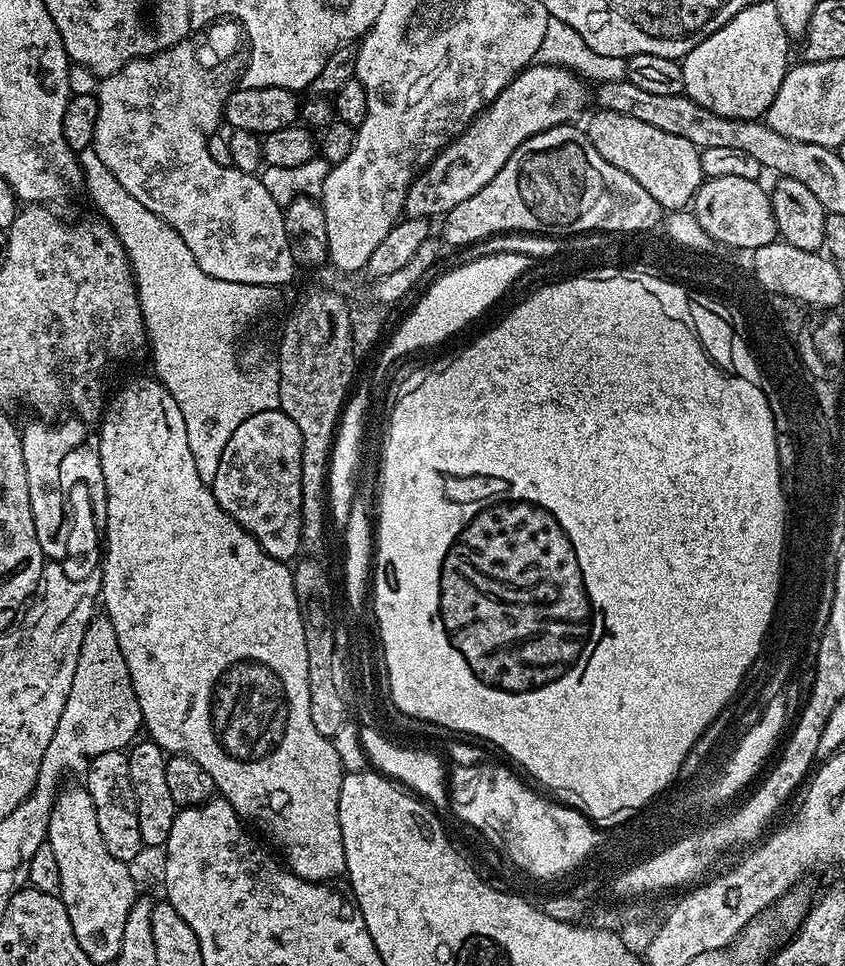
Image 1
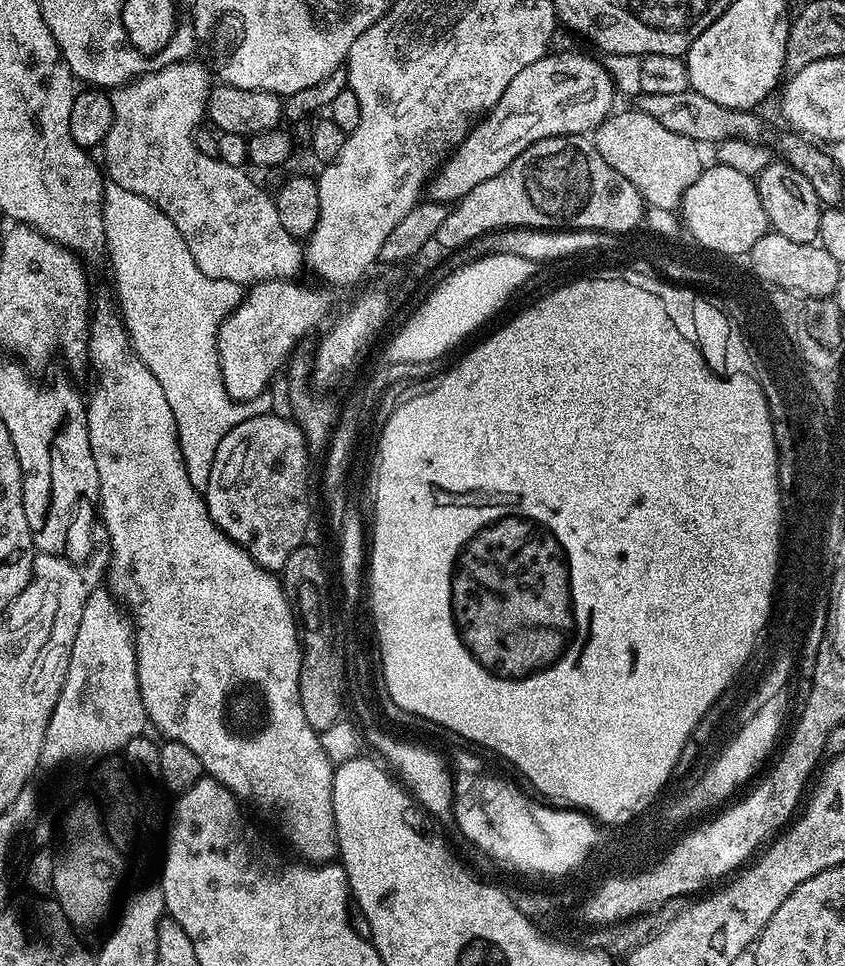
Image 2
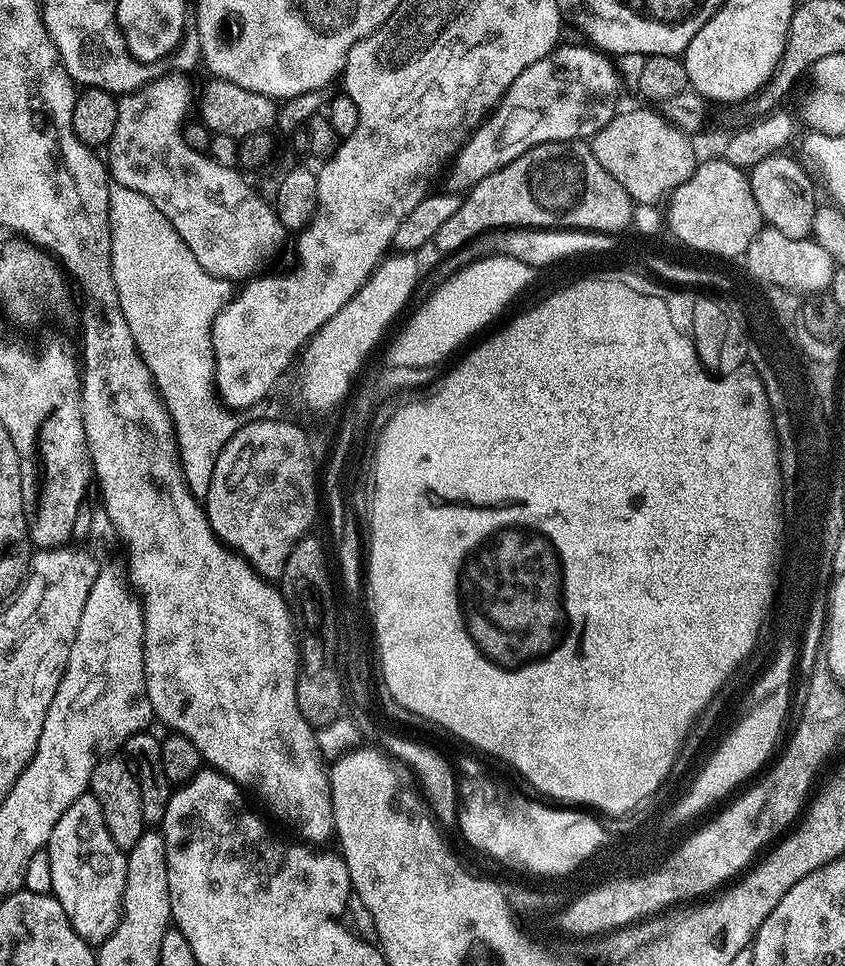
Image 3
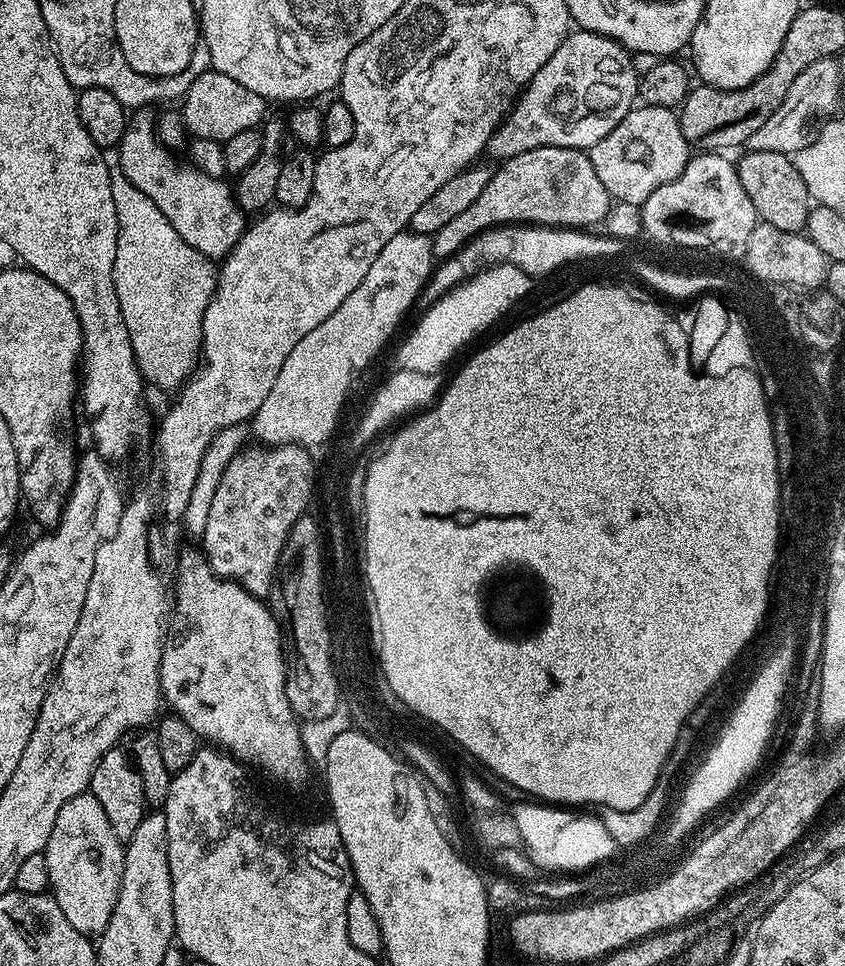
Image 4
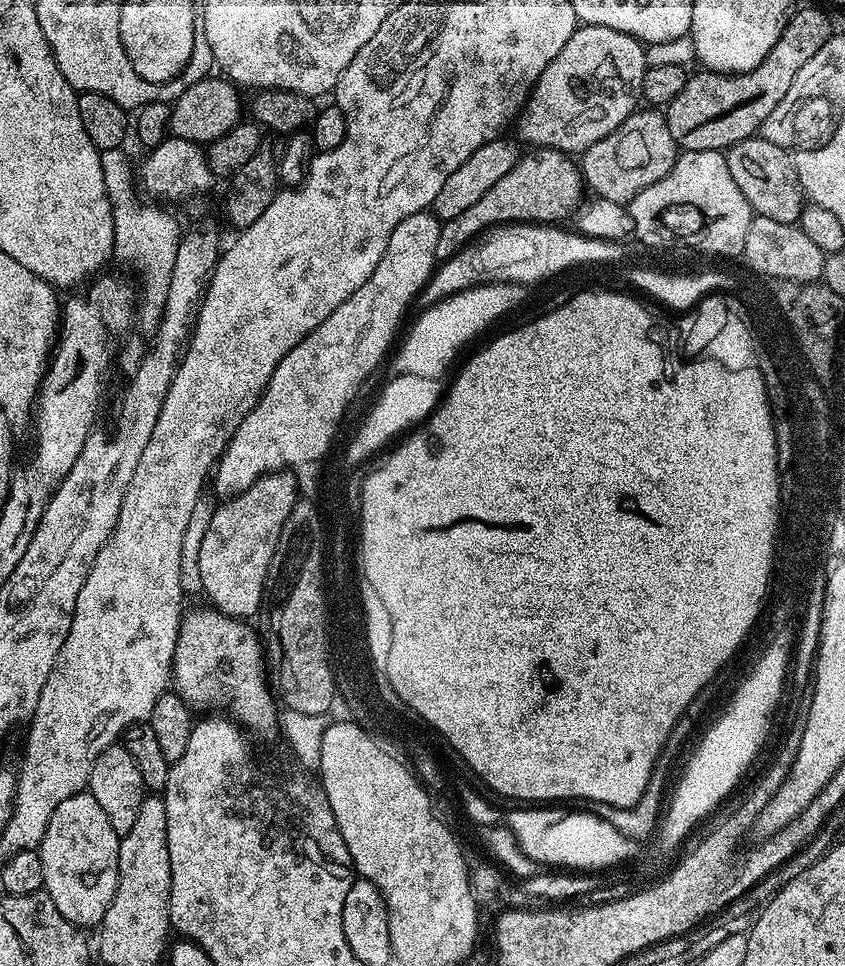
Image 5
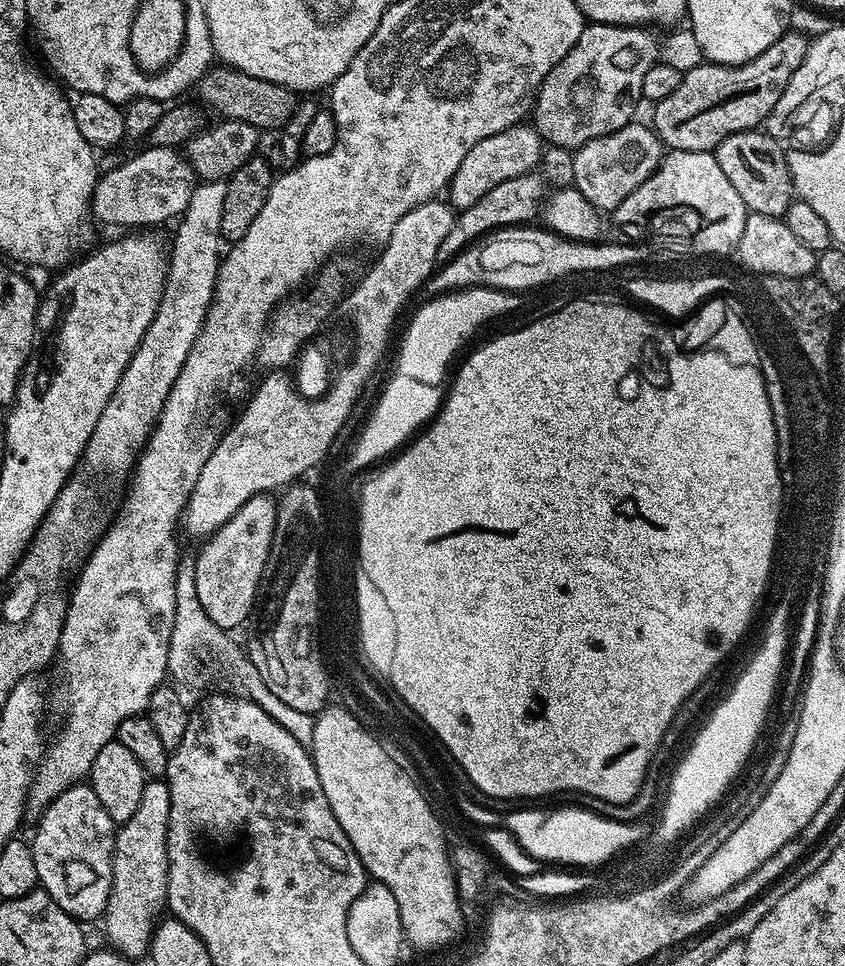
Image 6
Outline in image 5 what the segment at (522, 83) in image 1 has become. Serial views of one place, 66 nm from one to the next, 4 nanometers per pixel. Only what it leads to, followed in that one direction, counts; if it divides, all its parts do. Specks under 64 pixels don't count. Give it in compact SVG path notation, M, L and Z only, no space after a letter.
M585 24L577 27L576 33L570 38L570 42L566 42L566 46L562 46L562 50L558 50L554 62L550 62L550 66L546 66L546 70L542 70L542 74L538 78L538 82L532 88L532 93L528 95L528 100L524 103L524 107L518 117L518 125L520 124L519 139L525 140L528 146L536 148L553 148L565 154L580 154L584 149L589 148L594 142L598 142L602 138L606 138L606 134L613 132L619 124L626 122L626 118L631 112L637 111L638 105L642 100L642 78L644 70L648 67L646 62L646 54L644 53L645 45L635 40L630 34L622 34L618 30L610 30L610 26L598 26L597 24Z

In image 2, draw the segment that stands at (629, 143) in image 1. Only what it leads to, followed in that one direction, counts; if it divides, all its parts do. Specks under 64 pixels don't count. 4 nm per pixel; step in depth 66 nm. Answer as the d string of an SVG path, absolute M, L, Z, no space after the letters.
M617 111L595 128L594 143L598 154L602 154L602 158L638 190L645 205L668 211L679 209L680 199L701 174L701 145L682 134L674 134L674 130L666 130L666 126L654 122L650 114L631 111Z

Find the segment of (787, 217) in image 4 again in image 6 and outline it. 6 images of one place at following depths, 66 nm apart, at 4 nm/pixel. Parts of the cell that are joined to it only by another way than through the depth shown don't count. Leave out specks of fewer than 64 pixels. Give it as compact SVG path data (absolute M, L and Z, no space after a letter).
M764 130L730 134L714 149L718 166L722 166L726 178L738 190L749 212L783 218L794 199L792 175L788 165L785 145Z

